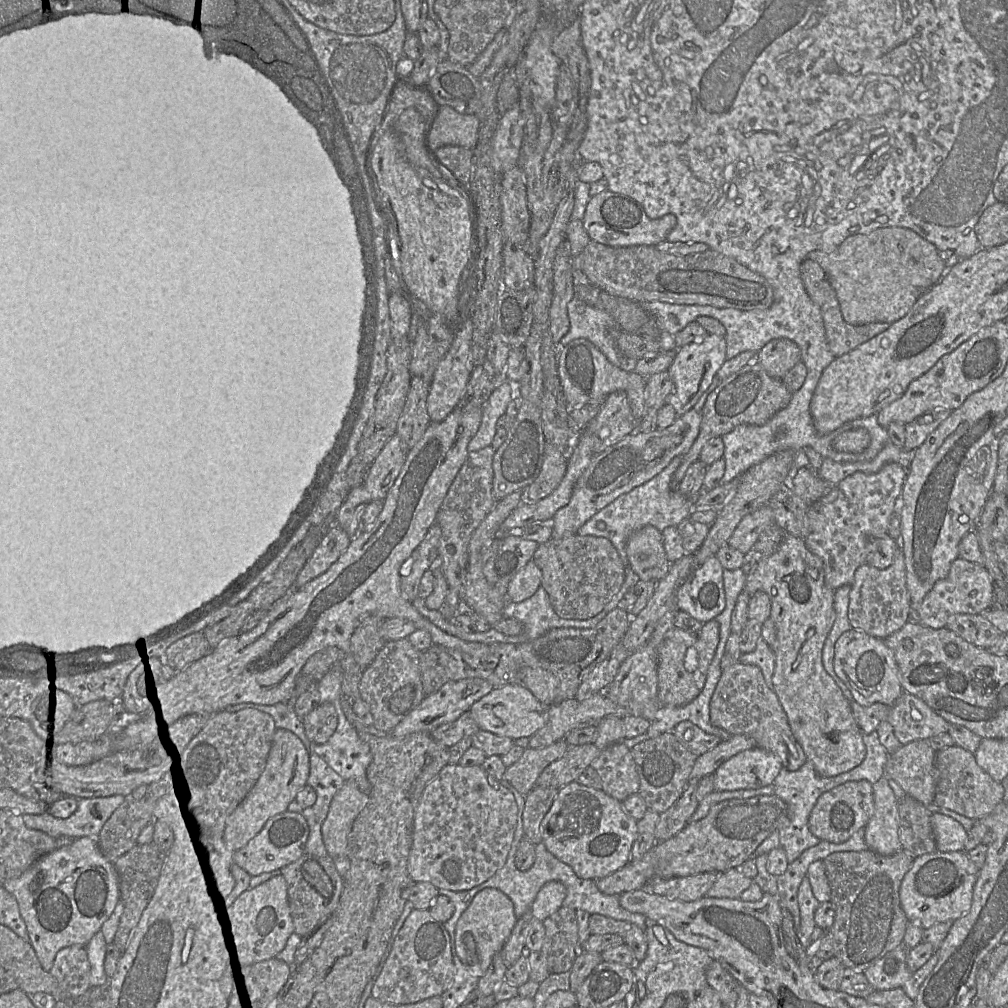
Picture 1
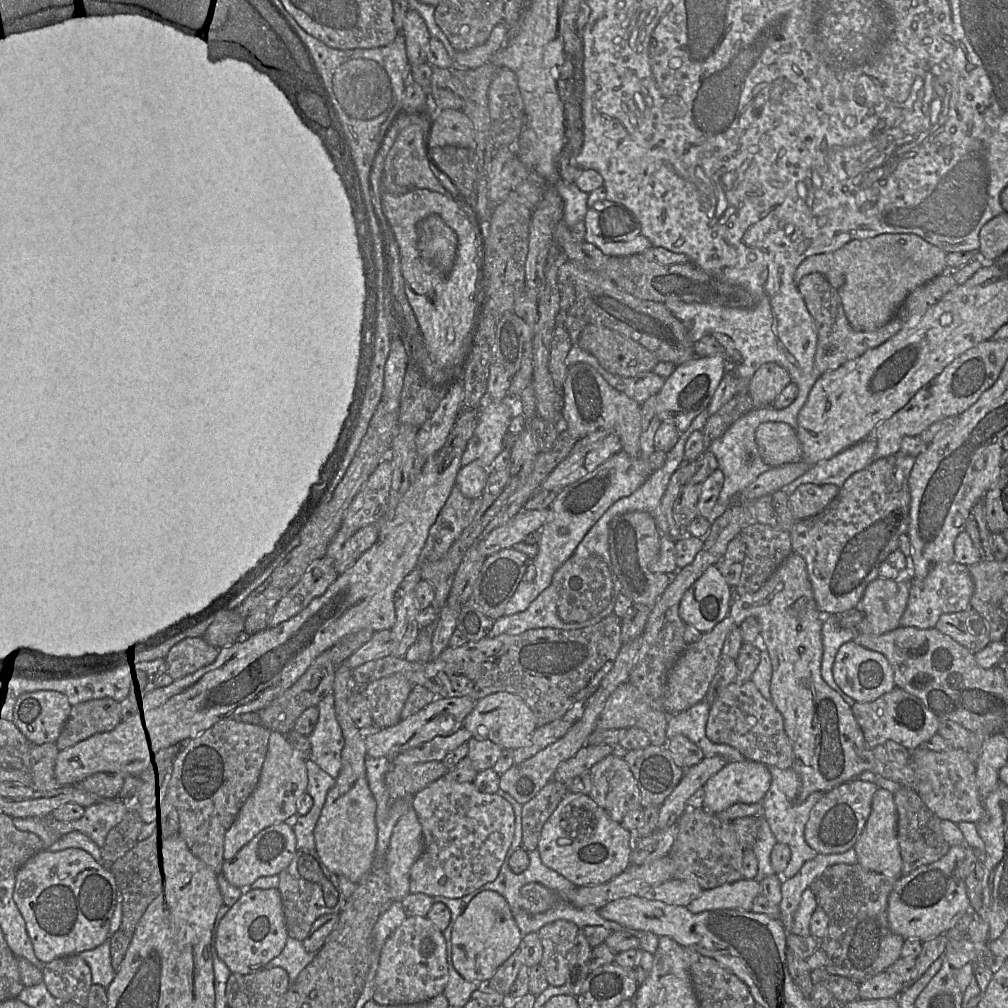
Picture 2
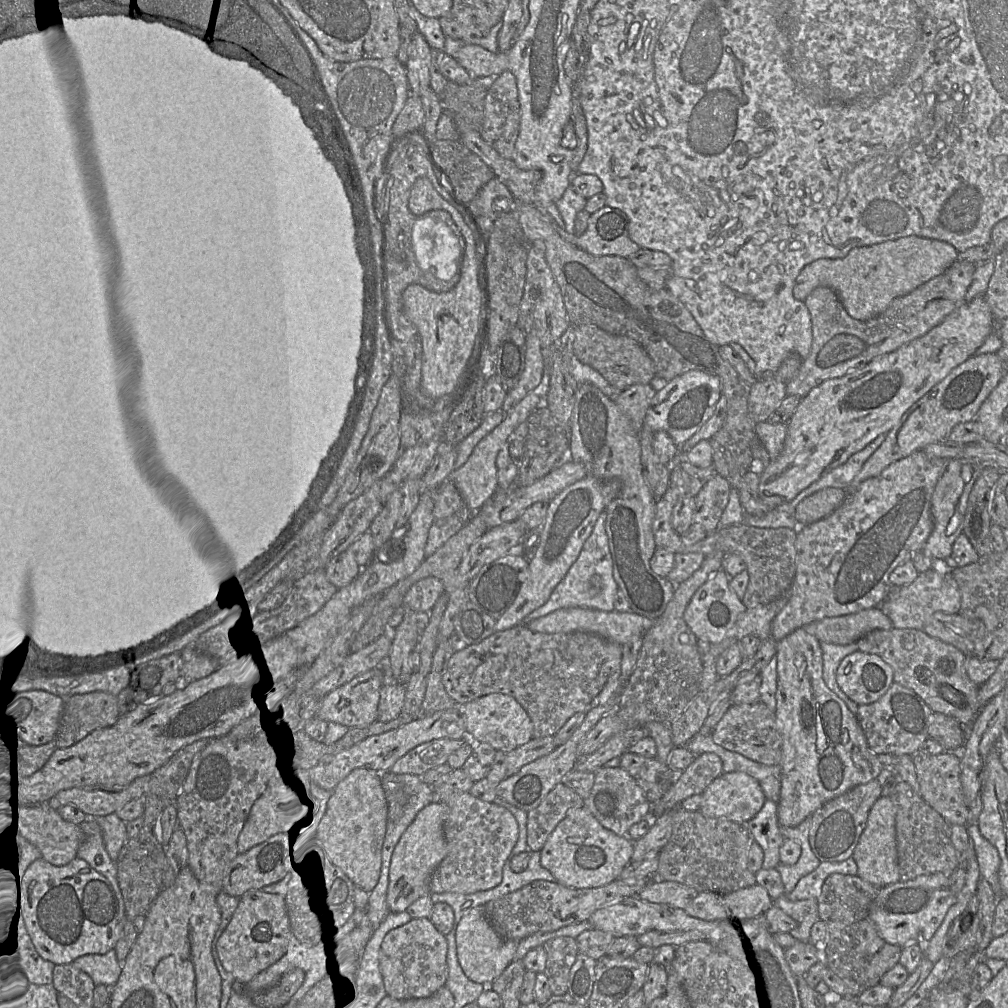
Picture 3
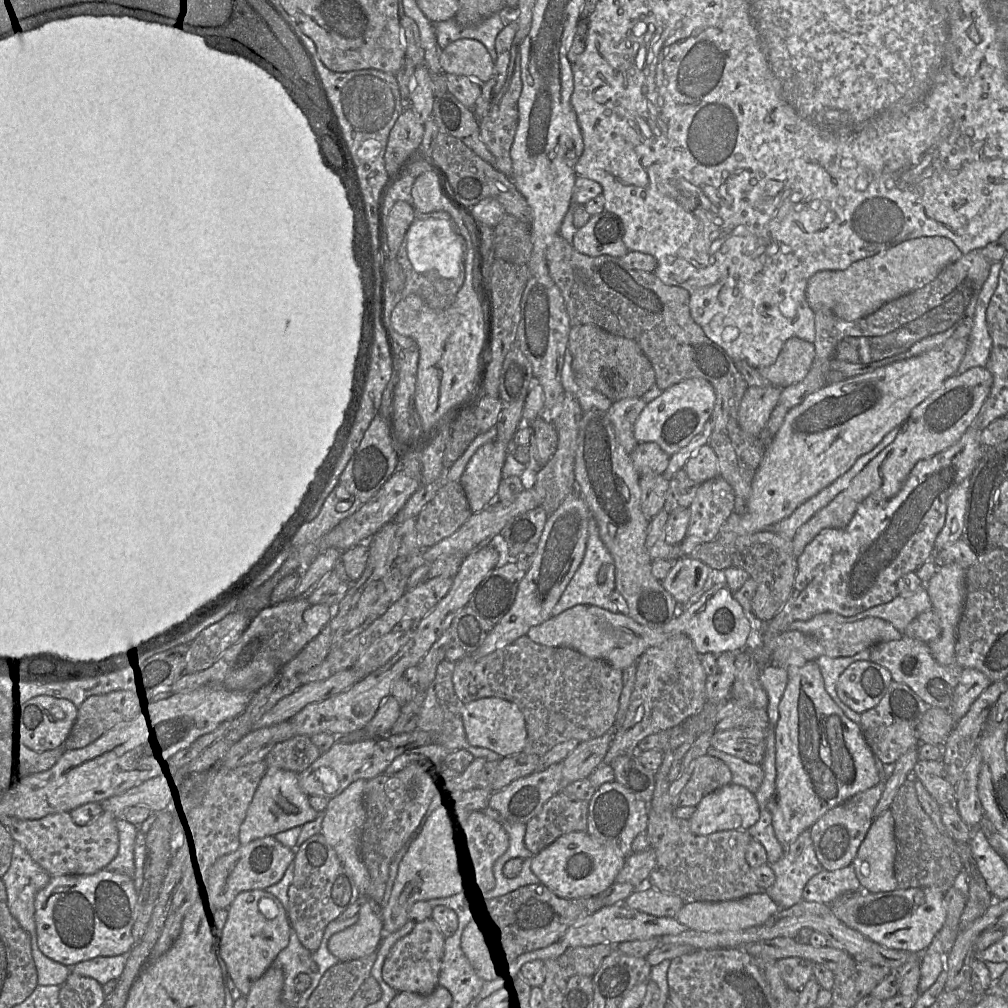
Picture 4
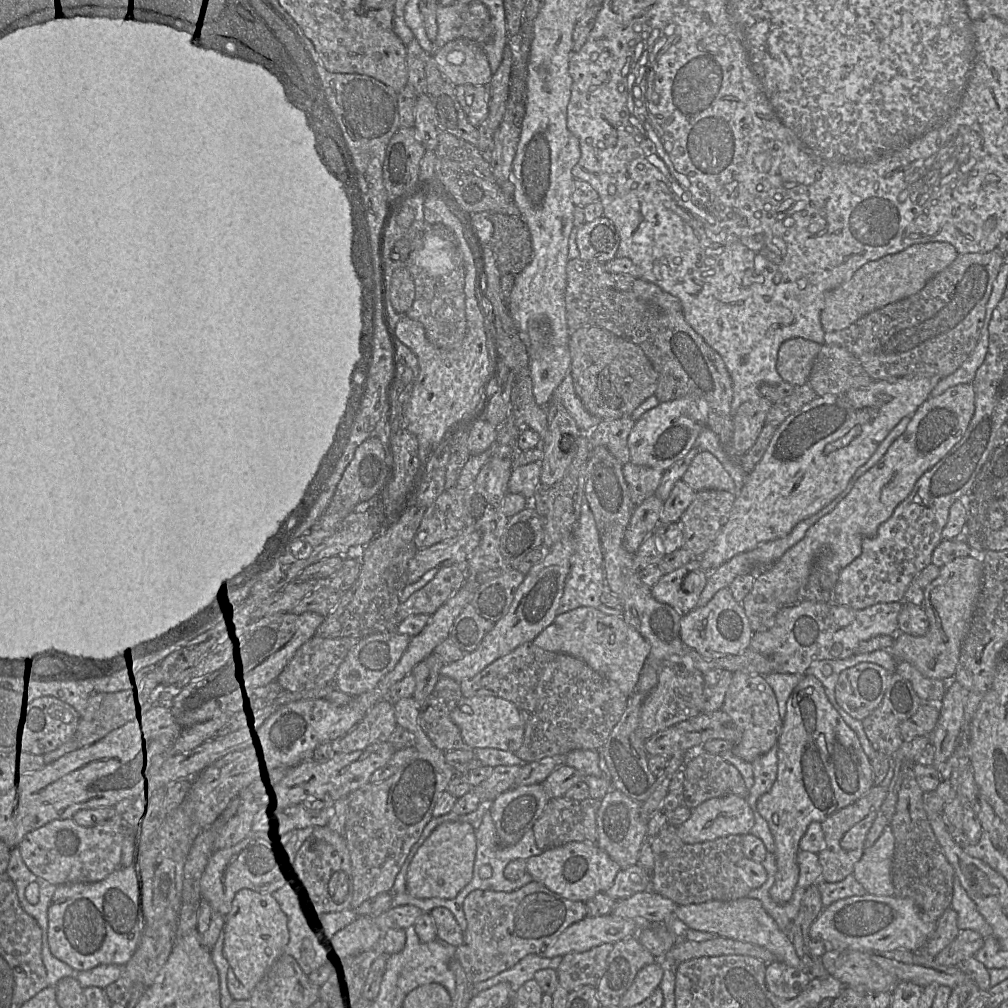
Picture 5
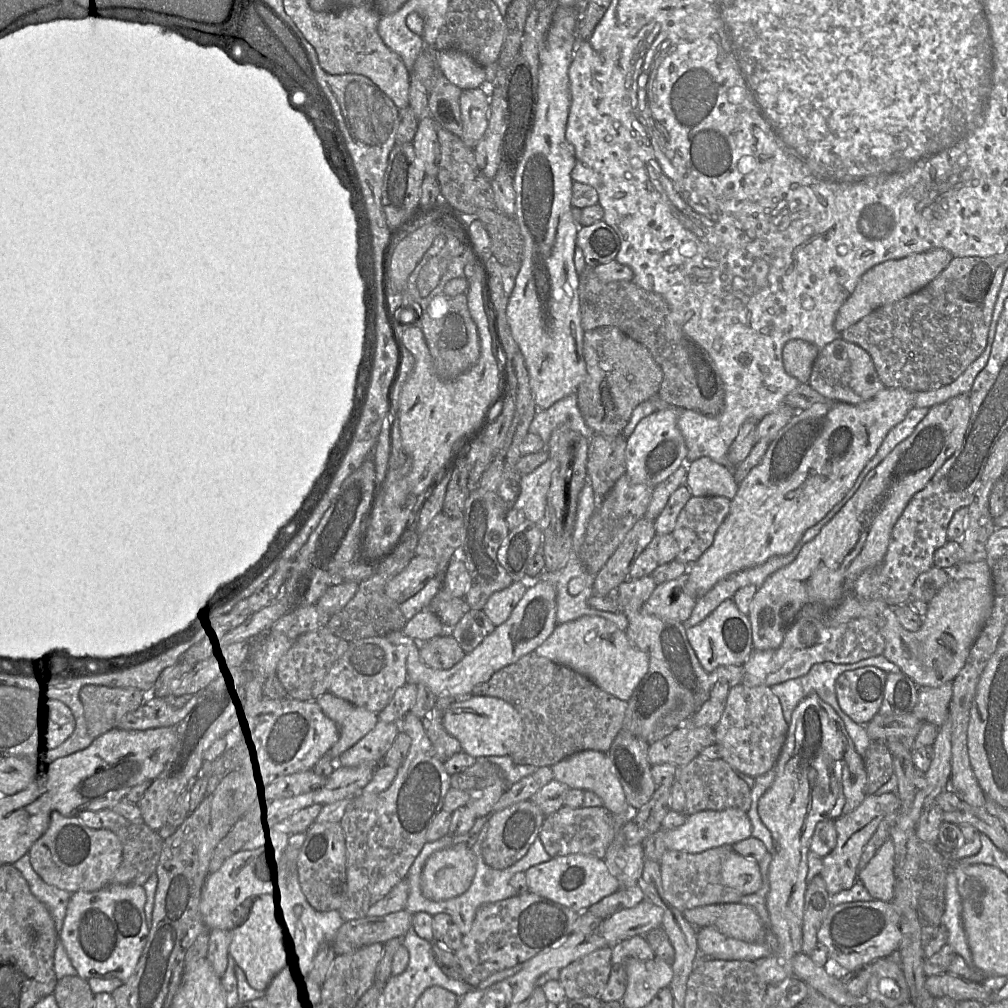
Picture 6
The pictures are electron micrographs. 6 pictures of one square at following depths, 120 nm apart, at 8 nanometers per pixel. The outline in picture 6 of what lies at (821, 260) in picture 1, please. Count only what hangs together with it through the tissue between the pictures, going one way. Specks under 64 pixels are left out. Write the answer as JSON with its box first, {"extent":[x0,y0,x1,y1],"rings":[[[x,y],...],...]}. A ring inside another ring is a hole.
{"extent":[834,249,953,333],"rings":[[[932,249],[901,259],[888,260],[870,268],[861,276],[852,294],[838,310],[834,329],[842,333],[874,310],[920,291],[933,281],[953,258],[953,255],[945,249]]]}

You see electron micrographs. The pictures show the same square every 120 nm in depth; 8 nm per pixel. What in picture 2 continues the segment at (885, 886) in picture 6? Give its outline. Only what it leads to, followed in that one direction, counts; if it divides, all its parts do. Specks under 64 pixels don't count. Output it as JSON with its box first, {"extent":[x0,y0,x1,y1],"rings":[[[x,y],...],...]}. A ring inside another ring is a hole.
{"extent":[853,787,903,877],"rings":[[[879,787],[872,798],[872,809],[869,818],[853,846],[859,865],[867,870],[887,876],[900,877],[903,875],[897,825],[898,812],[894,801],[894,794],[887,789]]]}

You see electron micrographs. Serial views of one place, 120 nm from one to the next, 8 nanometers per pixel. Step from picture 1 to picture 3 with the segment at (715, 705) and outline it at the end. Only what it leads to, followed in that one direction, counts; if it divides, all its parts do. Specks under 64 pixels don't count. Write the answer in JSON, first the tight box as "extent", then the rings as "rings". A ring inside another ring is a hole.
{"extent":[712,700,782,766],"rings":[[[761,700],[752,704],[731,704],[712,731],[712,740],[719,746],[755,762],[775,766],[782,759],[782,736],[776,714]]]}

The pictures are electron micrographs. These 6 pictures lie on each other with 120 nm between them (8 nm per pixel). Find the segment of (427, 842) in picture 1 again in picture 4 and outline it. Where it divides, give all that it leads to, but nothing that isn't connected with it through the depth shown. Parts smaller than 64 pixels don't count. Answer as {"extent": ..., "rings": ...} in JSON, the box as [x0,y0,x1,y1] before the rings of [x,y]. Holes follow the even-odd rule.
{"extent":[465,810,509,884],"rings":[[[474,810],[465,831],[465,880],[493,884],[495,865],[509,846],[509,836],[501,822],[493,819],[485,810]]]}

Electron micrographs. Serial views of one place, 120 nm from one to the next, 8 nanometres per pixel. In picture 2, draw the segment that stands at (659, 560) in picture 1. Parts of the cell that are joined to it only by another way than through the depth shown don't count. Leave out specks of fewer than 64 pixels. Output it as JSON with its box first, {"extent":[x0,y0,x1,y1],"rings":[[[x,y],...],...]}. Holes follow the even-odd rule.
{"extent":[608,511,674,607],"rings":[[[630,511],[616,515],[609,523],[608,540],[612,570],[622,586],[622,593],[633,603],[653,607],[673,581],[674,573],[654,573],[649,565],[660,552],[661,533],[655,518],[645,511]]]}

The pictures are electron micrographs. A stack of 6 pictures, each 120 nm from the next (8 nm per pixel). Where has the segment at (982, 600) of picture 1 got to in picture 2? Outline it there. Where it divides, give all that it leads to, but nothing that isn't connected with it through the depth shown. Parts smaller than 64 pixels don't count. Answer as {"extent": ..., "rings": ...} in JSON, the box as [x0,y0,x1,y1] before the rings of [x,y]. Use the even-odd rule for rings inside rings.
{"extent":[900,561,974,629],"rings":[[[955,561],[937,563],[922,579],[912,579],[906,609],[900,618],[900,626],[927,629],[935,627],[943,614],[971,609],[970,600],[974,583],[968,566]]]}

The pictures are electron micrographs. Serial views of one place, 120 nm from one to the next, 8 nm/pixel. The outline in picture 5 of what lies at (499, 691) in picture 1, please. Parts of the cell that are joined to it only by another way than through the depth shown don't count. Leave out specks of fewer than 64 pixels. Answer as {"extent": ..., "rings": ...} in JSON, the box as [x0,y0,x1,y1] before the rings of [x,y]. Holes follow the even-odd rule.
{"extent":[450,696,525,753],"rings":[[[497,696],[462,698],[450,712],[451,720],[460,730],[463,741],[470,748],[495,748],[516,753],[524,740],[525,723],[518,708]]]}

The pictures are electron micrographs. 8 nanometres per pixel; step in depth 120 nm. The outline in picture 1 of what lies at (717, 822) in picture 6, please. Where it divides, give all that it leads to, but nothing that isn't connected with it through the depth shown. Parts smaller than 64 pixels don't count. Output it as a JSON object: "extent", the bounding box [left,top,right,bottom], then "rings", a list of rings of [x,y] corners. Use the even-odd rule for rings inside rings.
{"extent":[714,747,783,791],"rings":[[[759,747],[744,750],[714,773],[714,791],[760,789],[773,784],[783,768],[778,756]]]}

